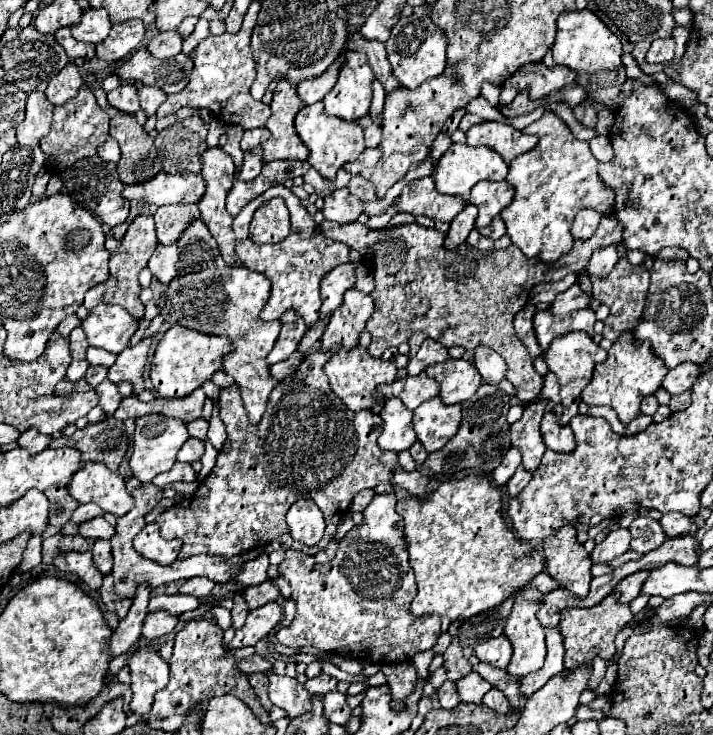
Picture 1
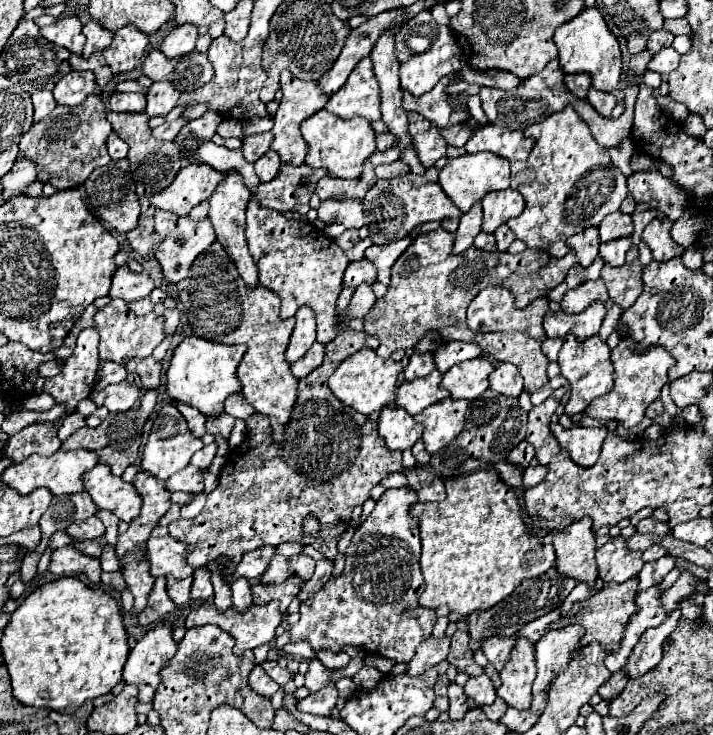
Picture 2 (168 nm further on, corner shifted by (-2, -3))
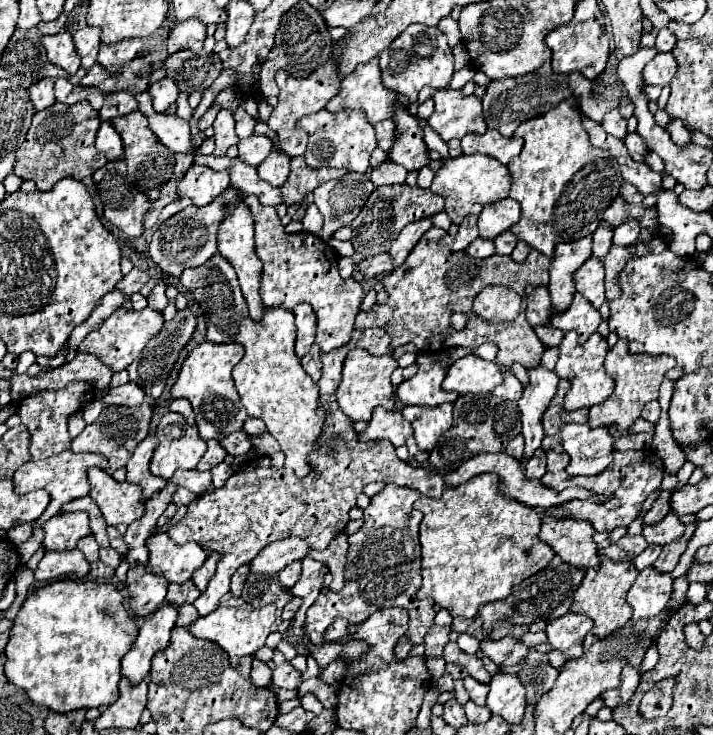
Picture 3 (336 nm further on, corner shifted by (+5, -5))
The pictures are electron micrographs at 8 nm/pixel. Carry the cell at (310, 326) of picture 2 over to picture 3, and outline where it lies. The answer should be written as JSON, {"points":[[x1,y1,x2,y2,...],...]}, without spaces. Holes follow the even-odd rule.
{"points":[[299,303,297,307,293,307,293,315,295,315,295,325,297,325,297,341,295,341,295,355,301,359,303,355,307,355,309,347,315,341,315,313,309,307,309,303]]}

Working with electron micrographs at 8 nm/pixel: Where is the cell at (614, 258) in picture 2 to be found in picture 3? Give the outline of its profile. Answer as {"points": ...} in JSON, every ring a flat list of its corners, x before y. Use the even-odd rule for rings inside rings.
{"points":[[629,219,627,223,613,229,613,245,631,245,637,241,639,235,639,221]]}

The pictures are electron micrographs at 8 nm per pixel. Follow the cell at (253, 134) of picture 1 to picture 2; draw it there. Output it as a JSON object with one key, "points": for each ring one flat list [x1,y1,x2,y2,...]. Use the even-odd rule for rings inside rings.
{"points":[[260,133,260,135,250,135,244,137,242,141,242,151,248,163,256,163,268,149,272,143,272,133]]}

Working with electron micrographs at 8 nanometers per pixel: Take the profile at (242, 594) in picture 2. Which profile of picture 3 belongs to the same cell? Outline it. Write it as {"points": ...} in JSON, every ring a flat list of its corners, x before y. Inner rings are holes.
{"points":[[241,565,241,569,235,571,235,575,231,579,231,593,233,593,233,597,241,597,241,587,245,583,247,573,249,573,249,567,247,565]]}

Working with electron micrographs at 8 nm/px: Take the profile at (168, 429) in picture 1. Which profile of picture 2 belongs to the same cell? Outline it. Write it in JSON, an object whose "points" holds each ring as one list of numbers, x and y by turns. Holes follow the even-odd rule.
{"points":[[164,405,162,411,158,413,158,419,154,421,152,433,148,437,148,443,144,447,144,457,142,457,142,467,144,471,148,471,150,475,154,475,156,479,168,479,170,475,178,473,180,469,184,469,192,455,196,451,200,451,204,447,202,439,194,437,192,431,186,425,186,419,182,417,182,413,174,407,174,405]]}

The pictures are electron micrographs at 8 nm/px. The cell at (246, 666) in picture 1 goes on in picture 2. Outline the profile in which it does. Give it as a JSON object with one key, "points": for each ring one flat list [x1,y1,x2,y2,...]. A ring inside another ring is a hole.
{"points":[[266,661,266,663,262,663,262,667,280,687,284,687,294,677,294,673,290,673,286,667,280,667,276,661]]}

